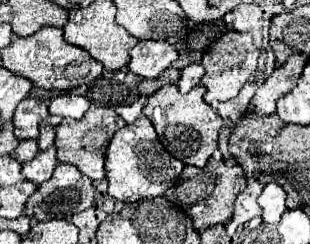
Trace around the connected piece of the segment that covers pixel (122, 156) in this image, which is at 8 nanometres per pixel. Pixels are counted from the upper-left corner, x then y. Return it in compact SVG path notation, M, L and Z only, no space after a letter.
M140 116L138 122L120 128L108 146L106 152L108 194L124 204L132 204L142 198L164 196L164 192L176 184L178 176L182 174L182 168L184 168L182 160L174 158L160 144L152 122L146 116Z

